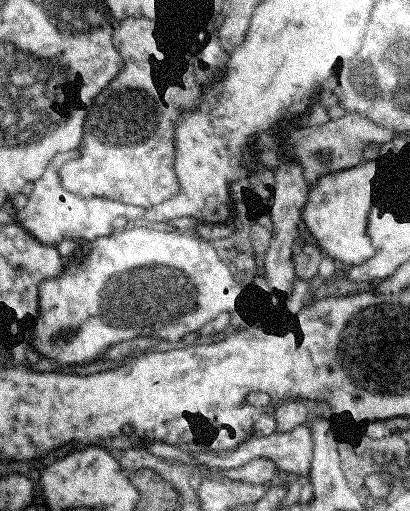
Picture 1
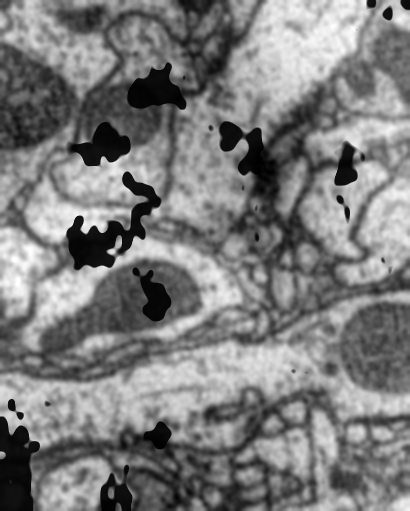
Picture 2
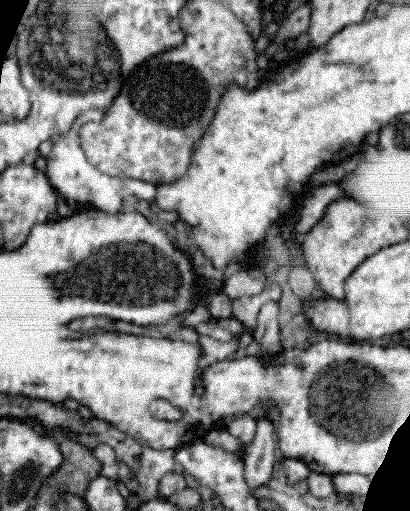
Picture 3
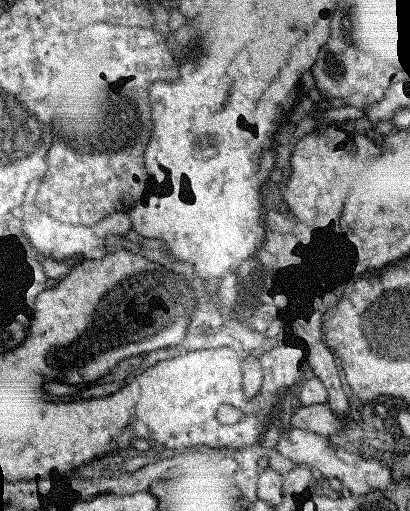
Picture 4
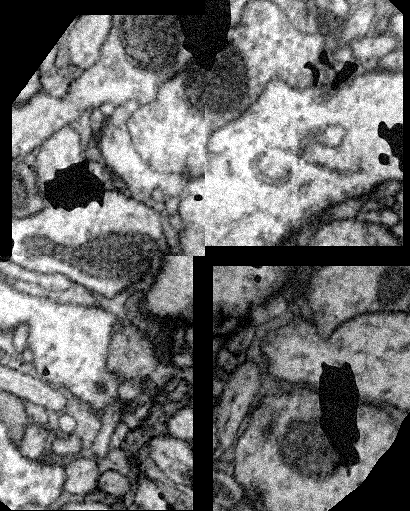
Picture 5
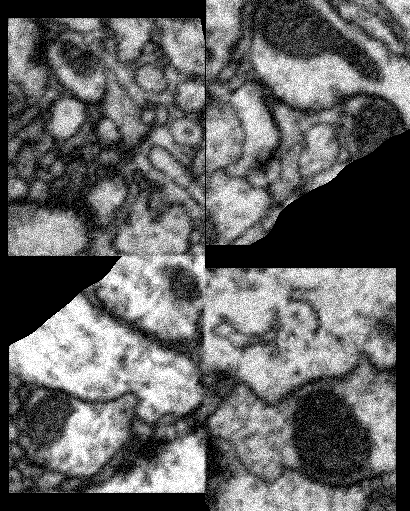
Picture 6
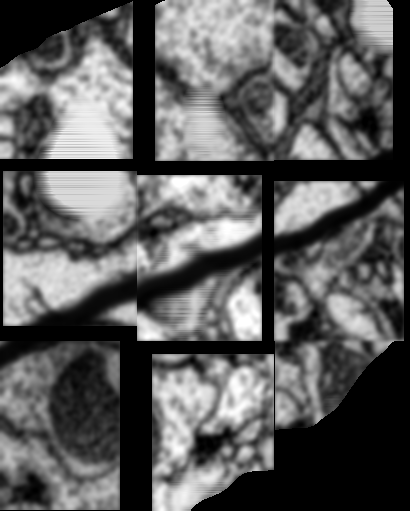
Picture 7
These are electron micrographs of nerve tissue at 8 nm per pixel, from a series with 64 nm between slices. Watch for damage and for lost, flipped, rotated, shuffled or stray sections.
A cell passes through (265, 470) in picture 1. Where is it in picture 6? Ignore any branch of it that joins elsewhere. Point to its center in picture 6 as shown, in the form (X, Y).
(191, 95)

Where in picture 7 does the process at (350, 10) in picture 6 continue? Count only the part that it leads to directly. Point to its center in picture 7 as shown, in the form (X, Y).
(352, 319)

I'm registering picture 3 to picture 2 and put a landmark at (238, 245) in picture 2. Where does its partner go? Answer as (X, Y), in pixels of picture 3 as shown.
(240, 256)

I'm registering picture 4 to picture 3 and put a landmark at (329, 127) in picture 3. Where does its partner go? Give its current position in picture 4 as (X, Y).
(263, 87)

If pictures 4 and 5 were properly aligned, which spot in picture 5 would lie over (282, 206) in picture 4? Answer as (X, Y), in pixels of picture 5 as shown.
(303, 281)

